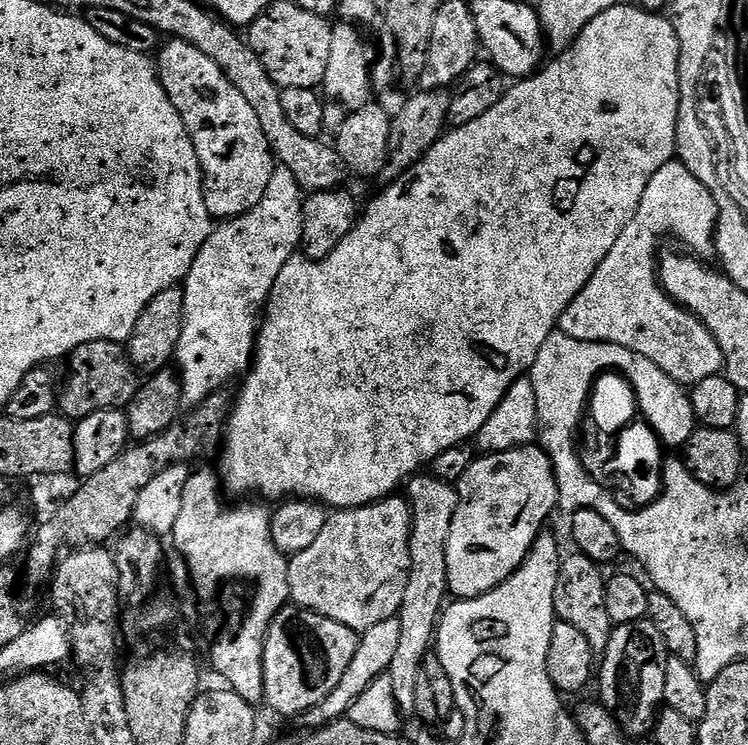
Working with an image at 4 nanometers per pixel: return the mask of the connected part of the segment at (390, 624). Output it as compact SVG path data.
M396 618L370 626L370 630L366 630L357 639L354 658L350 658L350 666L346 666L346 674L342 674L342 682L338 682L338 686L334 686L334 690L330 690L330 694L326 694L326 698L322 698L322 702L318 702L318 706L304 712L302 723L305 724L305 729L324 728L327 724L333 724L335 720L345 719L350 706L354 706L354 702L358 702L362 691L366 690L374 679L388 675L390 662L394 662L394 653L398 651L400 635L402 635L402 626L399 619Z

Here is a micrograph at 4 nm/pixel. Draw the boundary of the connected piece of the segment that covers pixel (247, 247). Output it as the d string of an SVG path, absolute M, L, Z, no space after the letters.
M278 166L270 178L270 186L266 186L266 194L262 194L262 202L258 202L258 206L254 206L254 210L246 214L217 223L198 250L194 266L190 266L188 277L182 281L184 321L182 338L178 338L174 357L185 405L200 404L221 391L225 387L223 384L230 383L236 375L239 377L247 373L256 347L261 309L268 303L268 295L272 293L274 282L278 274L282 274L282 266L286 266L291 256L297 255L300 247L305 199L306 193L298 186L298 178L294 178L290 170Z

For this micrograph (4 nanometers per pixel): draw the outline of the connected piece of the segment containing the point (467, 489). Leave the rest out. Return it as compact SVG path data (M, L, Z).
M539 443L521 444L515 448L508 448L504 452L490 452L487 454L477 455L476 461L462 474L462 478L455 489L458 493L458 506L454 510L454 522L450 522L450 538L446 542L446 578L448 579L448 591L456 600L473 600L479 596L486 595L490 590L494 590L502 582L506 582L514 575L517 570L524 565L524 559L527 558L528 552L532 549L532 544L537 536L545 531L544 523L552 516L552 511L557 511L560 499L558 498L558 486L554 478L552 463L544 449Z

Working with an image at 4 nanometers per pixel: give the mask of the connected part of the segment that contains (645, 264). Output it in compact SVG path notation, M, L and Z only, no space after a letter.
M675 158L650 178L646 194L642 194L642 202L638 202L636 212L622 230L622 234L618 234L618 242L614 242L610 254L602 258L602 266L594 270L590 282L586 282L586 286L576 295L574 302L570 302L570 306L560 316L558 328L575 340L617 344L628 348L654 362L654 366L661 368L672 380L691 386L702 382L702 378L721 375L724 355L702 321L674 303L660 287L656 247L659 246L660 240L666 239L667 236L681 240L685 244L683 247L697 258L708 258L708 255L711 257L716 251L714 198L710 190L706 190L706 186L702 186L702 182L698 182L698 178L694 178L694 174L690 174L690 170L686 170L686 166Z

